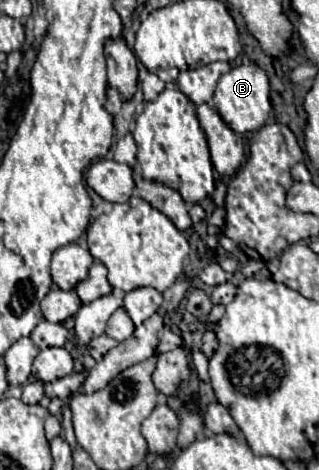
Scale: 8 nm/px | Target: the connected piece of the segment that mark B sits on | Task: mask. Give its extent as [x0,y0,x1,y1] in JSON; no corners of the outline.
[213,64,272,134]

